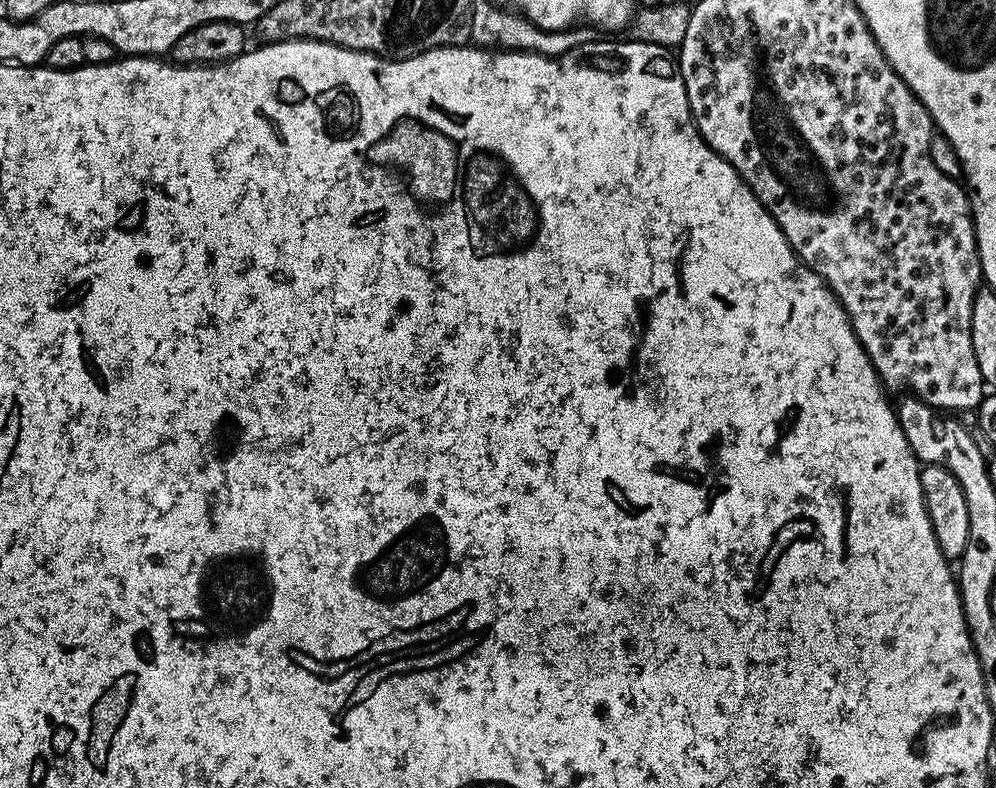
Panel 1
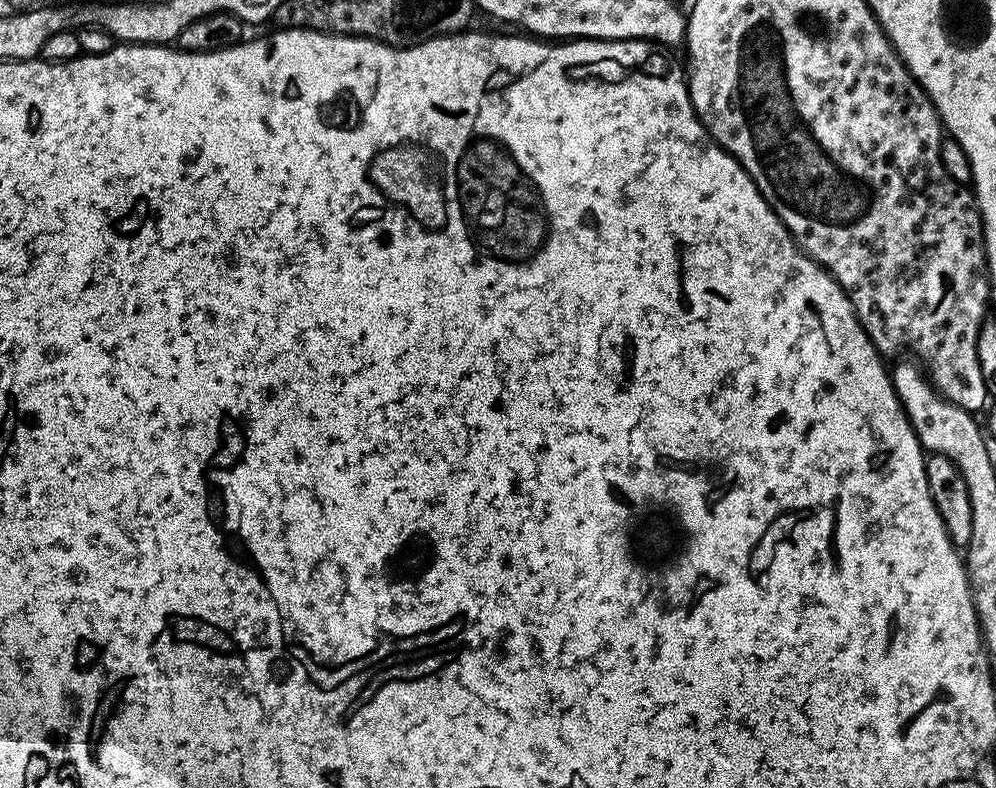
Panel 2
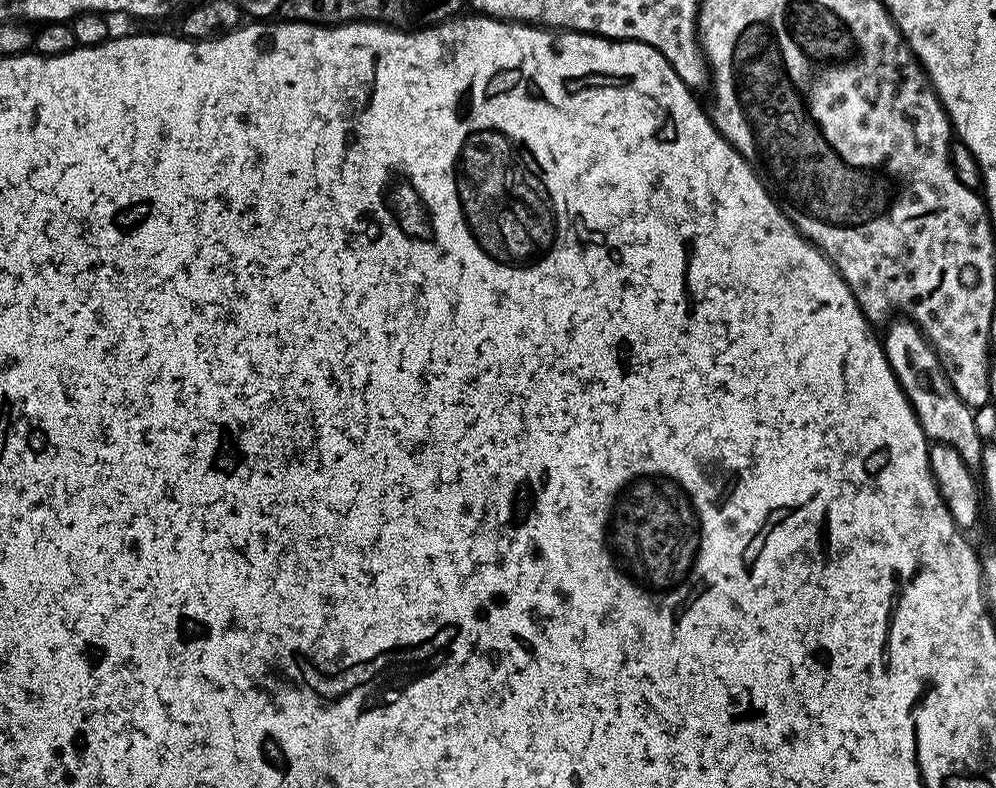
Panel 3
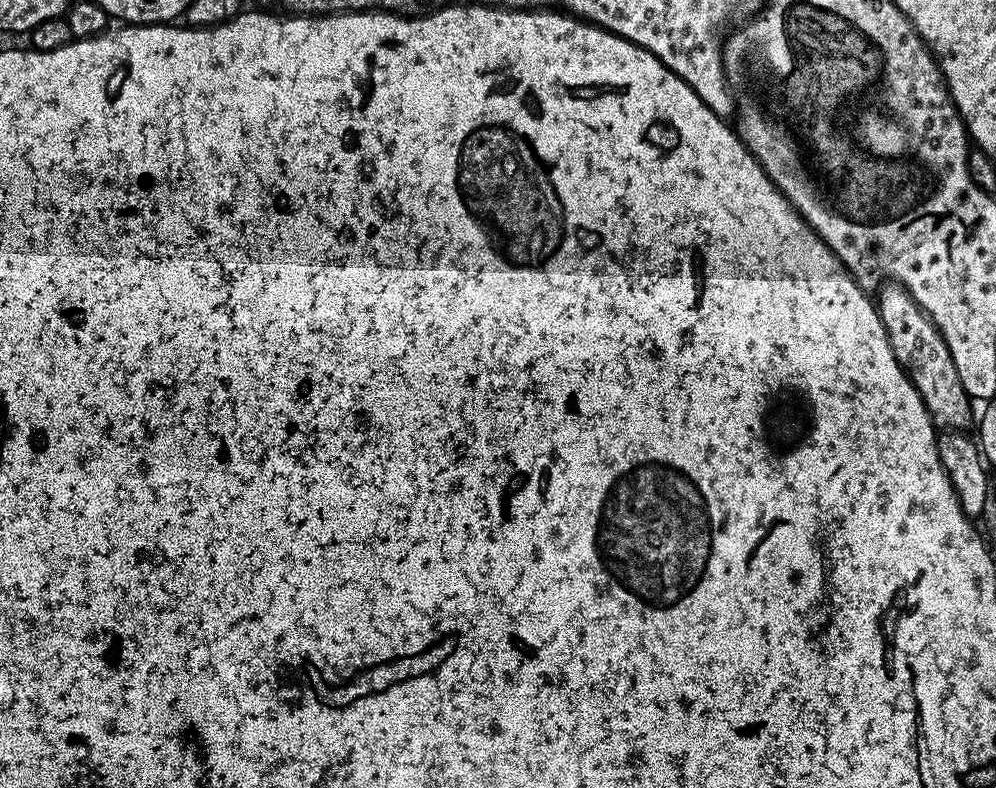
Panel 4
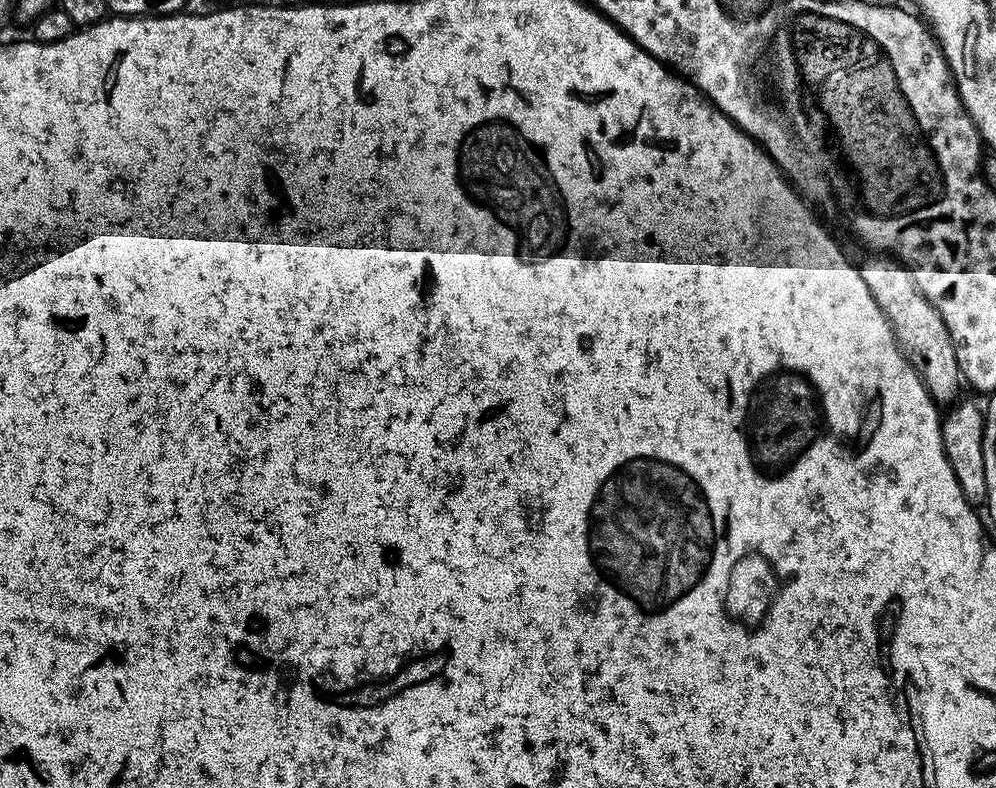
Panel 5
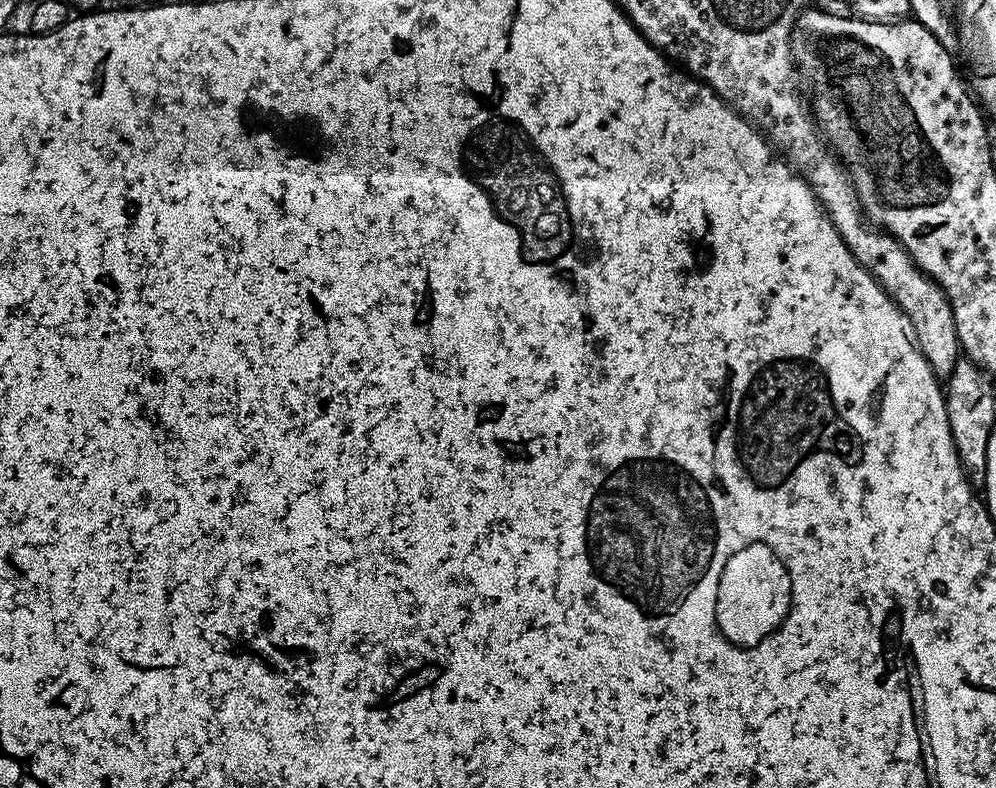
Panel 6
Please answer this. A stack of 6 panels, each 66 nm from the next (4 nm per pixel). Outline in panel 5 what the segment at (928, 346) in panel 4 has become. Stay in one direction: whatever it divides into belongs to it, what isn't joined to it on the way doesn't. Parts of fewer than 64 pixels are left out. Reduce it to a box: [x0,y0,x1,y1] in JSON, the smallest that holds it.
[858,254,962,406]

